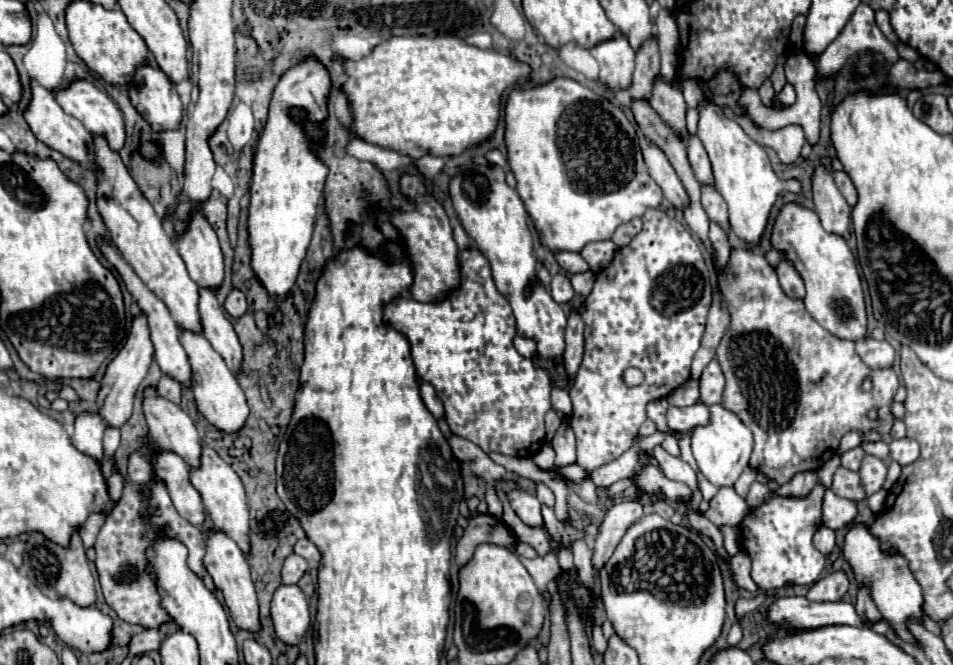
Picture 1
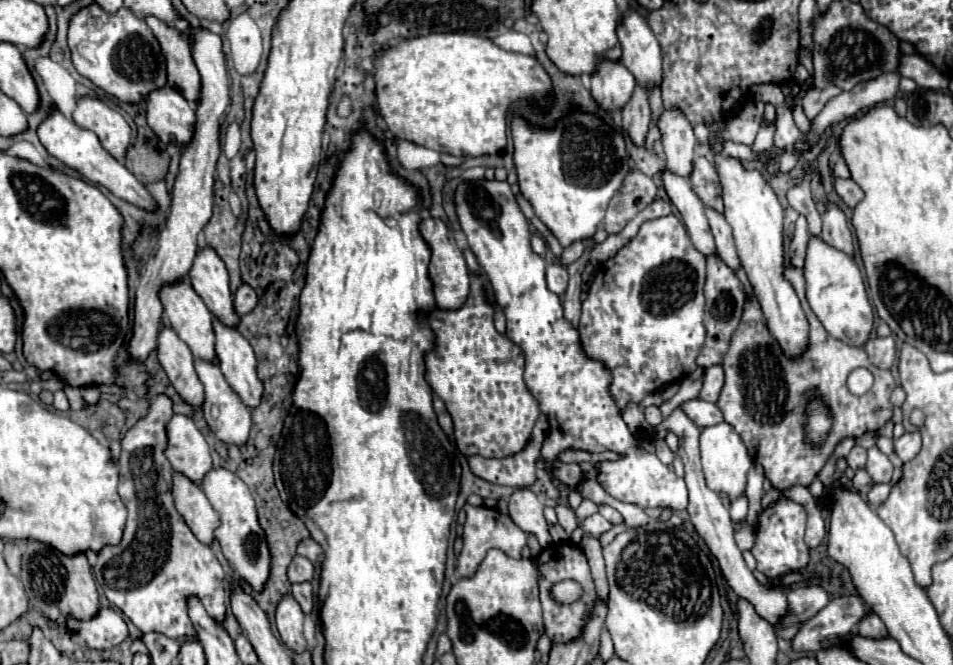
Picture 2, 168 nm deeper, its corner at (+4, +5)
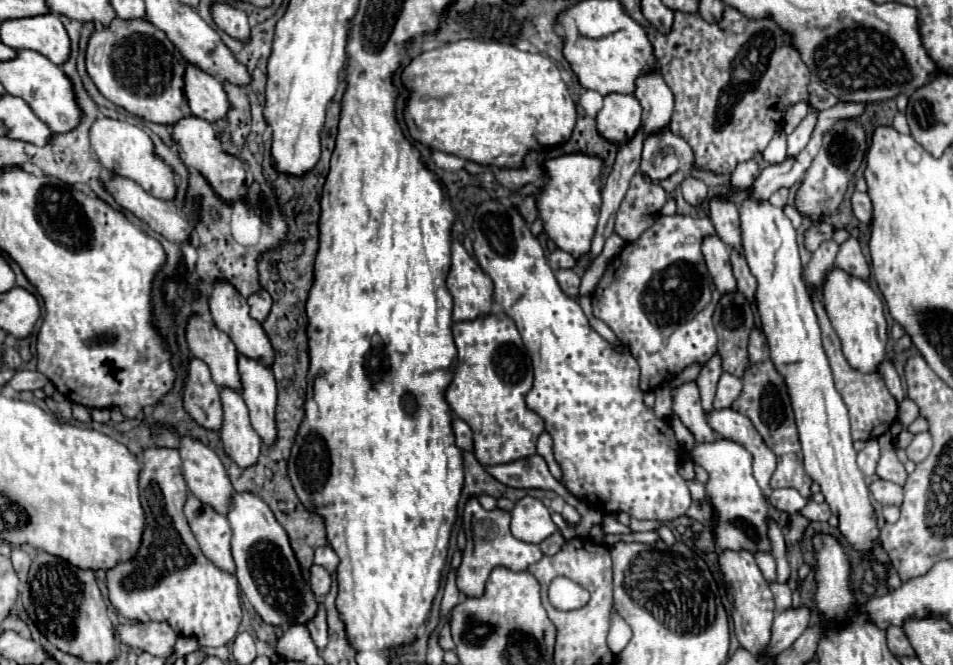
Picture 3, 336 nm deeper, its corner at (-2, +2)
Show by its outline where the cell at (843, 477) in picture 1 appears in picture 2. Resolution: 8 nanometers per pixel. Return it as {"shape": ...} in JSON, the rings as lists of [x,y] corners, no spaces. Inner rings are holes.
{"shape":[[[859,469],[859,471],[855,473],[855,479],[853,479],[853,489],[857,489],[857,491],[865,497],[865,495],[871,491],[871,487],[873,487],[873,481],[869,479],[867,471]]]}

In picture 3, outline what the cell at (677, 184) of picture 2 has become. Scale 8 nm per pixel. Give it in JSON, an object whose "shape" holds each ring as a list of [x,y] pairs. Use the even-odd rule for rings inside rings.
{"shape":[[[715,234],[705,236],[703,244],[701,244],[701,252],[705,256],[705,264],[707,270],[717,286],[717,290],[721,294],[725,294],[727,290],[735,290],[737,282],[733,278],[731,272],[731,262],[729,262],[729,246],[723,244],[723,240]]]}

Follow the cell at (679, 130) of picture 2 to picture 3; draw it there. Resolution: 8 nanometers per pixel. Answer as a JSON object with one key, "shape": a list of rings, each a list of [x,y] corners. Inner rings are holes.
{"shape":[[[687,176],[683,182],[681,182],[681,190],[683,190],[683,196],[689,204],[699,204],[707,198],[707,186],[703,180],[699,178],[693,178],[693,176]]]}

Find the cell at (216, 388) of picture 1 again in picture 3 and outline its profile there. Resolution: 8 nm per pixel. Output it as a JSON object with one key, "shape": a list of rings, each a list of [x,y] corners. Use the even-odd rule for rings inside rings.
{"shape":[[[221,388],[219,394],[223,404],[223,426],[219,430],[223,448],[241,468],[253,466],[259,458],[261,438],[249,422],[247,406],[233,388]]]}

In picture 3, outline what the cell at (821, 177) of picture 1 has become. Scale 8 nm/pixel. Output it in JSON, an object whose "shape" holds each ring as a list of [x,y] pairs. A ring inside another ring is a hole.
{"shape":[[[849,238],[839,246],[835,264],[839,268],[843,268],[845,272],[849,272],[851,276],[857,276],[863,280],[869,278],[869,264],[867,264],[865,256],[861,254],[861,246],[859,246],[857,238]]]}

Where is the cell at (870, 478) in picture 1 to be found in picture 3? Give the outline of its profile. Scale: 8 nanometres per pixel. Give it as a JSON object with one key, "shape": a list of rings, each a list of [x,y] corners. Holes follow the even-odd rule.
{"shape":[[[885,432],[877,440],[879,440],[879,446],[881,446],[877,476],[883,478],[883,480],[889,480],[889,482],[895,482],[895,484],[903,484],[907,480],[907,472],[895,456],[895,438],[889,432]]]}

